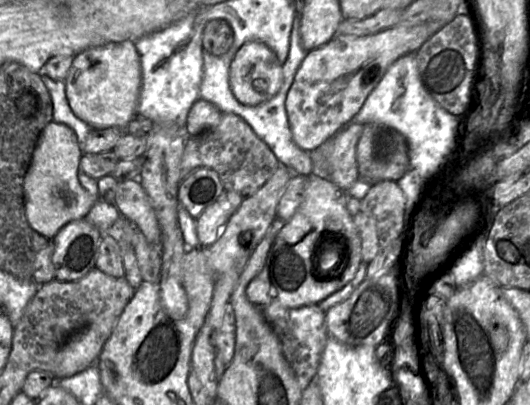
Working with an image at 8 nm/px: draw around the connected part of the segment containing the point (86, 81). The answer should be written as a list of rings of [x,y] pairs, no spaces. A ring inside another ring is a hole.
[[[133,41],[86,49],[74,56],[65,79],[74,114],[94,129],[126,128],[137,116],[142,85],[141,58]]]

